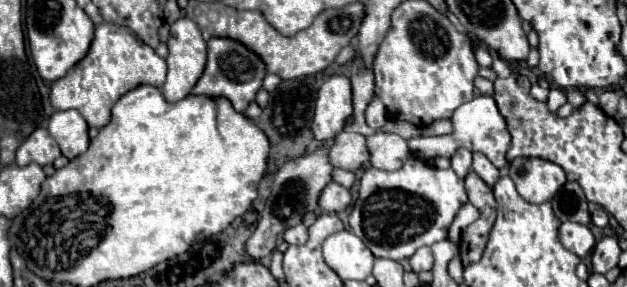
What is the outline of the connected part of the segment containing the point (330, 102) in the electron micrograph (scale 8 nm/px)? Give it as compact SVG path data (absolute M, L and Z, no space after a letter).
M331 76L323 82L317 92L315 118L311 124L317 140L329 140L345 128L347 118L353 114L351 108L351 84L345 76Z

